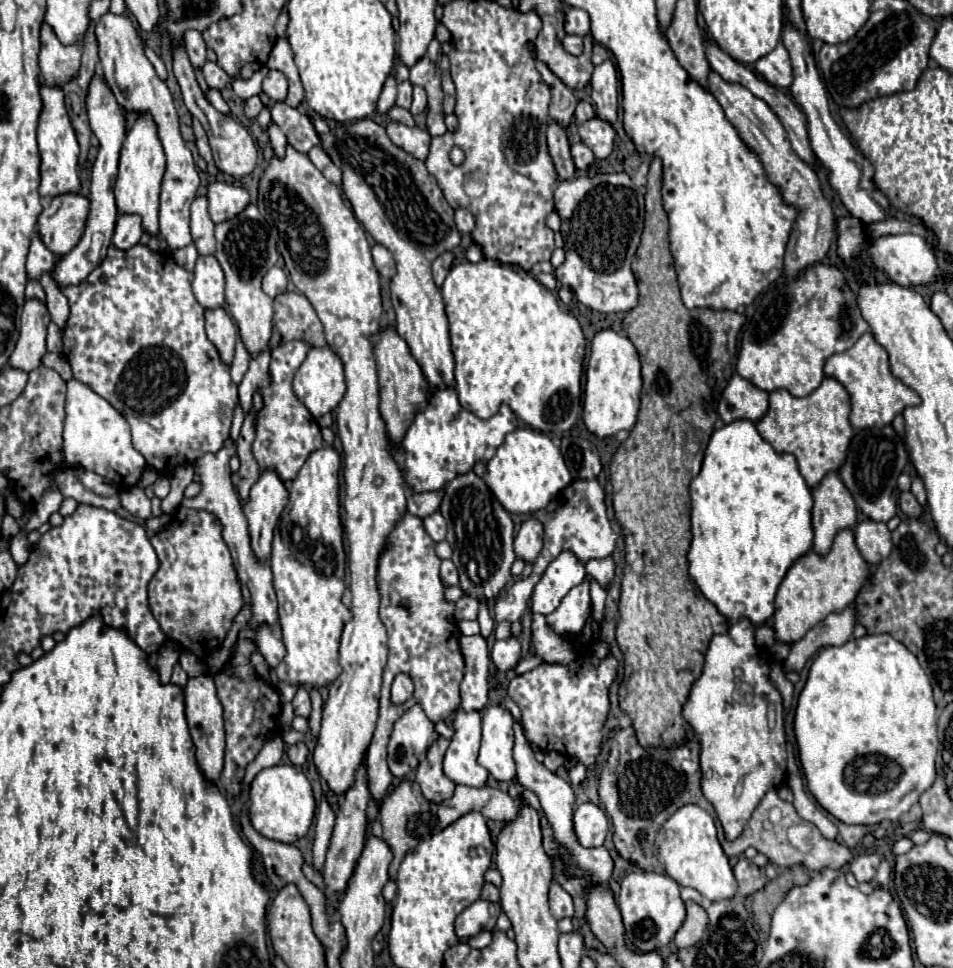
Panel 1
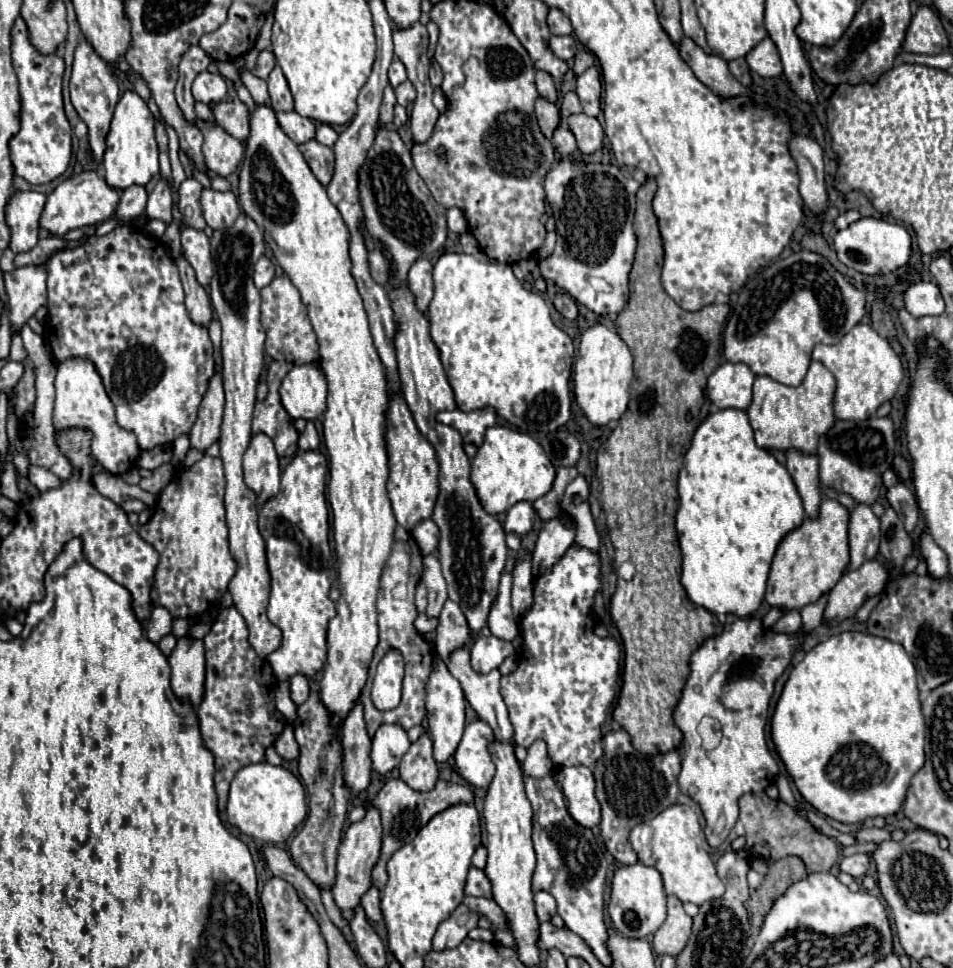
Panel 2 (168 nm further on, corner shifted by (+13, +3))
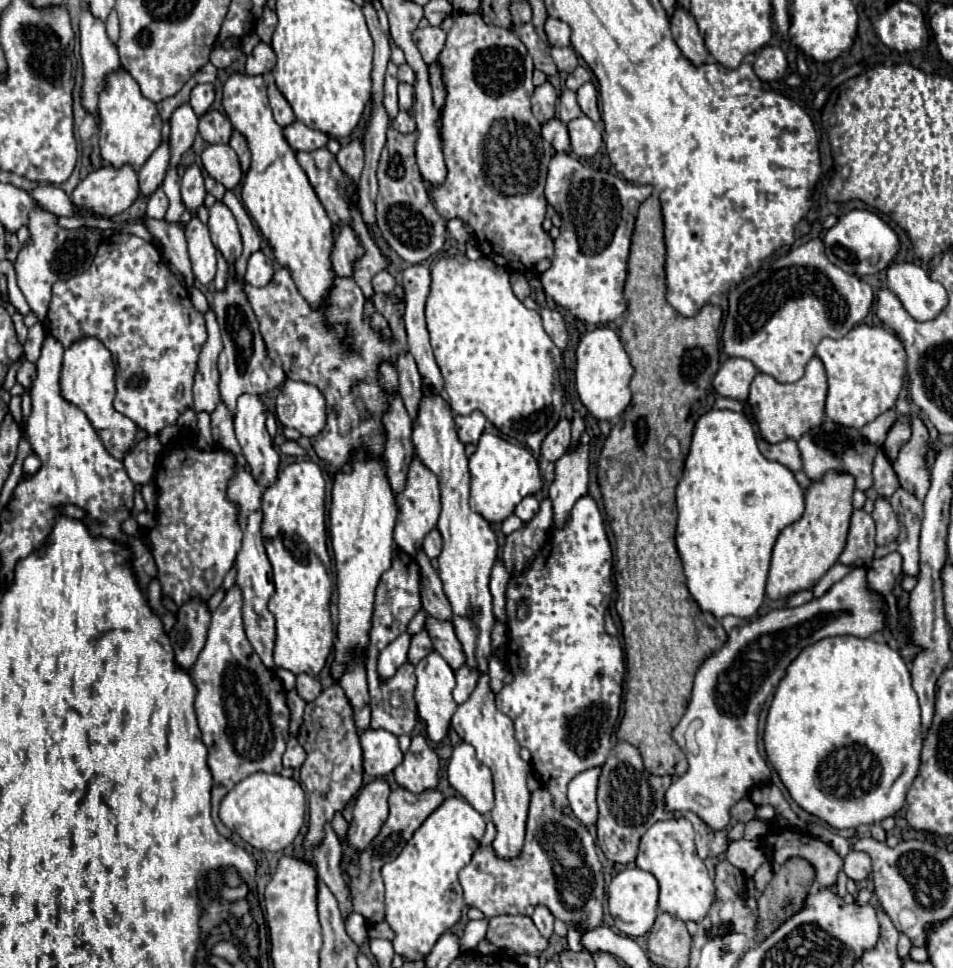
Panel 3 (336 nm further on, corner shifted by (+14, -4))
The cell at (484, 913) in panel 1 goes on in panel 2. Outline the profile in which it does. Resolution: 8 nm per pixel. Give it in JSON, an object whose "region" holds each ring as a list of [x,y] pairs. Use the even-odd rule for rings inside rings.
{"region":[[[459,905],[439,927],[437,933],[433,937],[433,949],[435,951],[443,951],[449,947],[457,947],[467,933],[477,927],[479,915],[475,911],[471,911],[467,905]]]}

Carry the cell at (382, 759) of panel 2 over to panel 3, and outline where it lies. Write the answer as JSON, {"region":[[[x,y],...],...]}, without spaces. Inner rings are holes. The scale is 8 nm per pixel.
{"region":[[[366,728],[360,734],[360,744],[362,744],[362,756],[364,756],[364,772],[382,778],[390,774],[400,762],[402,762],[402,752],[398,748],[398,738],[390,734],[388,730],[372,730]]]}

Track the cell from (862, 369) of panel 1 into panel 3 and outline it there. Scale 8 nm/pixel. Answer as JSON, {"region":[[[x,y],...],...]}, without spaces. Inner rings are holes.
{"region":[[[858,324],[844,338],[824,338],[816,356],[824,362],[828,374],[826,416],[840,426],[860,430],[882,412],[894,408],[906,370],[904,344],[882,326]]]}

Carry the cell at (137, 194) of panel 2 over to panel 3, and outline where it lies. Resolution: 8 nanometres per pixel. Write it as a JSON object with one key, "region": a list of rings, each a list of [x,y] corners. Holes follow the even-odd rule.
{"region":[[[162,142],[138,172],[140,174],[140,192],[144,196],[152,194],[162,184],[168,164],[170,164],[170,146],[168,146],[168,142]]]}

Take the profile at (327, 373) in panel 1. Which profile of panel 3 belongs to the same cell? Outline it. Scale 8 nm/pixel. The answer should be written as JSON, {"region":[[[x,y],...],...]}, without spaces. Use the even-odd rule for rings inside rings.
{"region":[[[286,380],[286,384],[282,386],[282,390],[276,398],[276,416],[286,428],[294,428],[302,436],[312,438],[312,436],[320,434],[326,426],[326,400],[316,386],[306,384],[306,382]]]}

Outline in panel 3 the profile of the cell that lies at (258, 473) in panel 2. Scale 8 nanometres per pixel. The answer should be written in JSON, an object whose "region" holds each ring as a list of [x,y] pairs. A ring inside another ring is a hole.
{"region":[[[242,394],[238,396],[236,402],[236,416],[234,416],[234,432],[236,432],[236,440],[242,446],[242,452],[248,460],[248,464],[252,466],[252,476],[256,478],[256,482],[264,488],[272,486],[276,482],[276,474],[278,474],[278,452],[272,446],[270,434],[266,430],[266,414],[270,412],[268,402],[264,396],[252,396],[252,394]]]}

